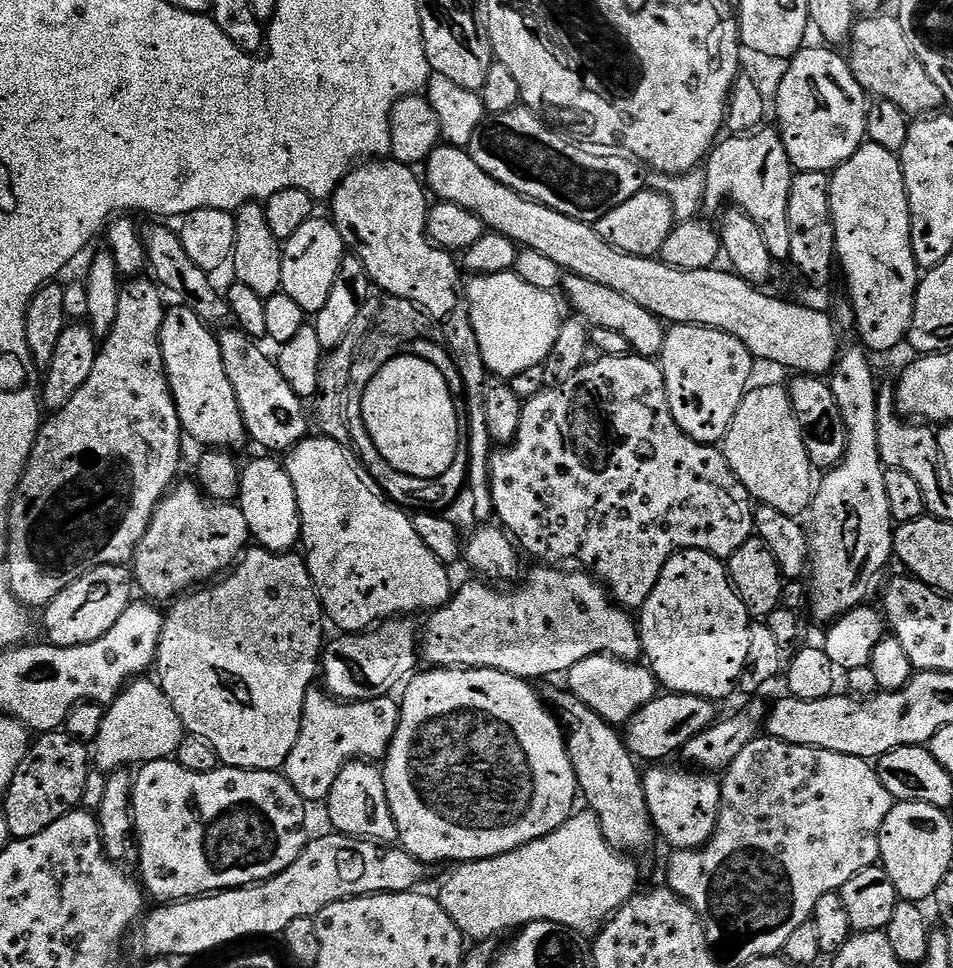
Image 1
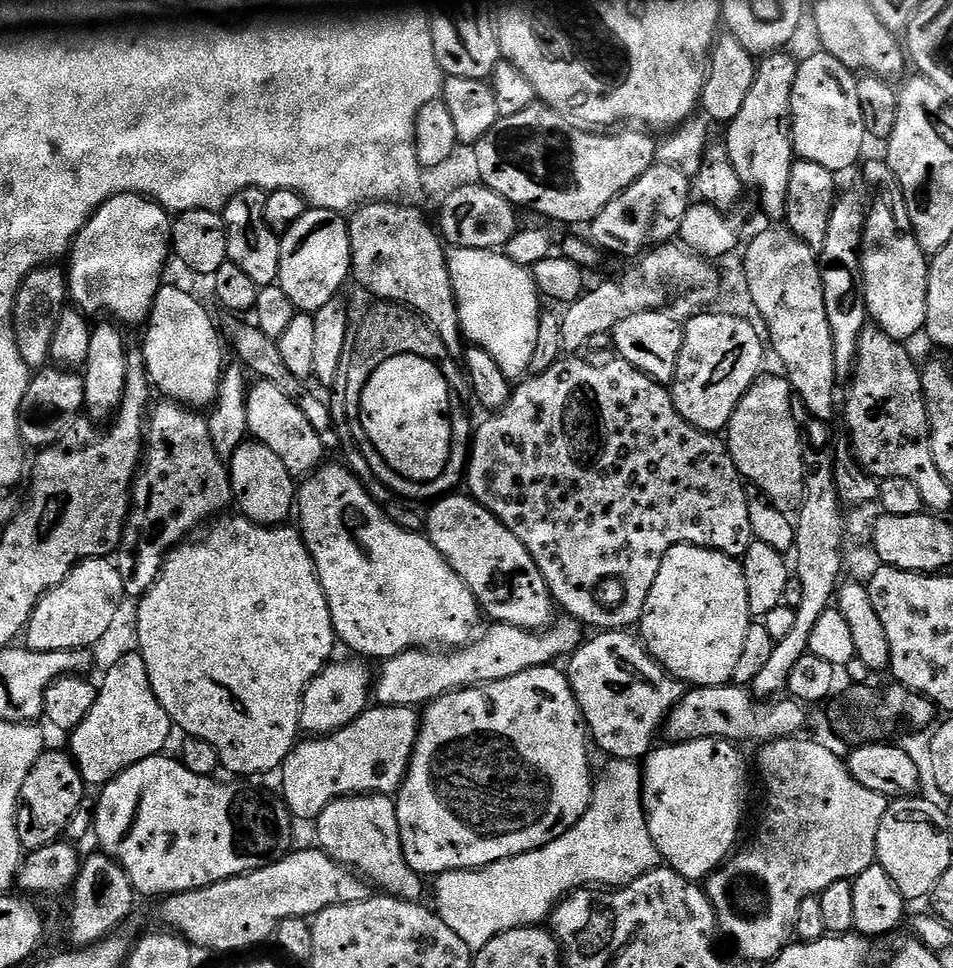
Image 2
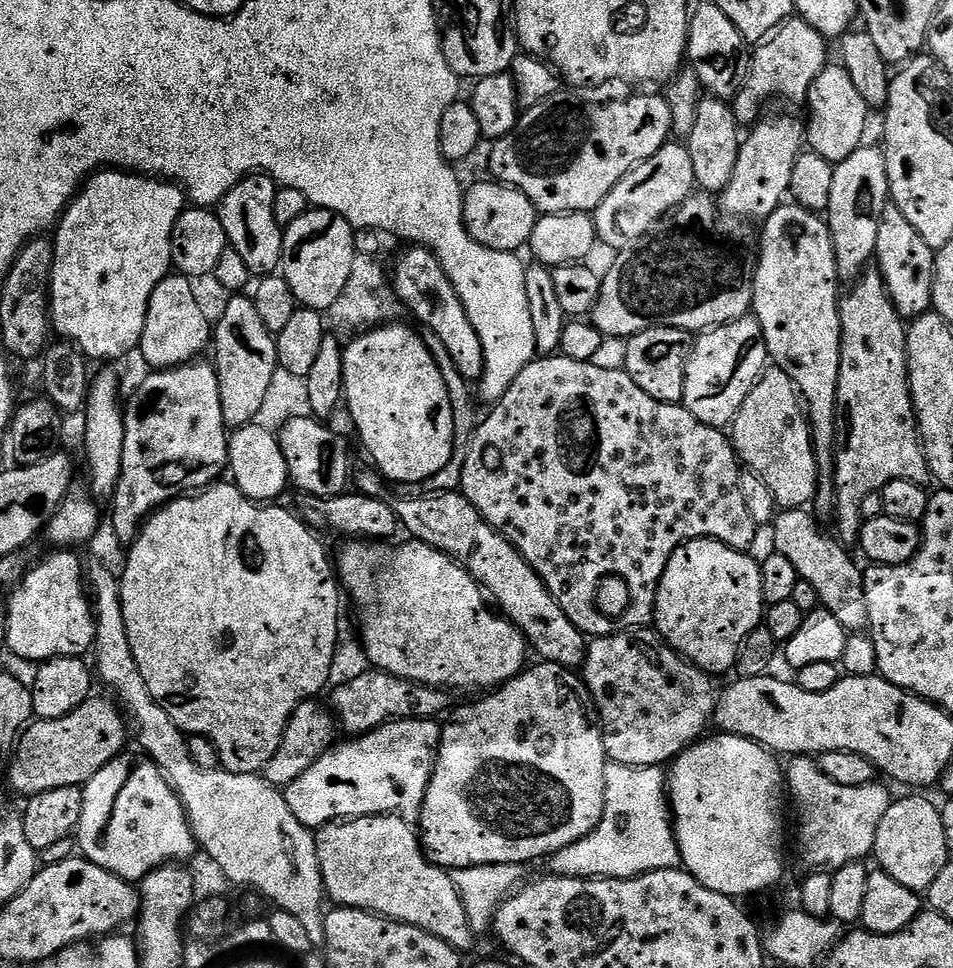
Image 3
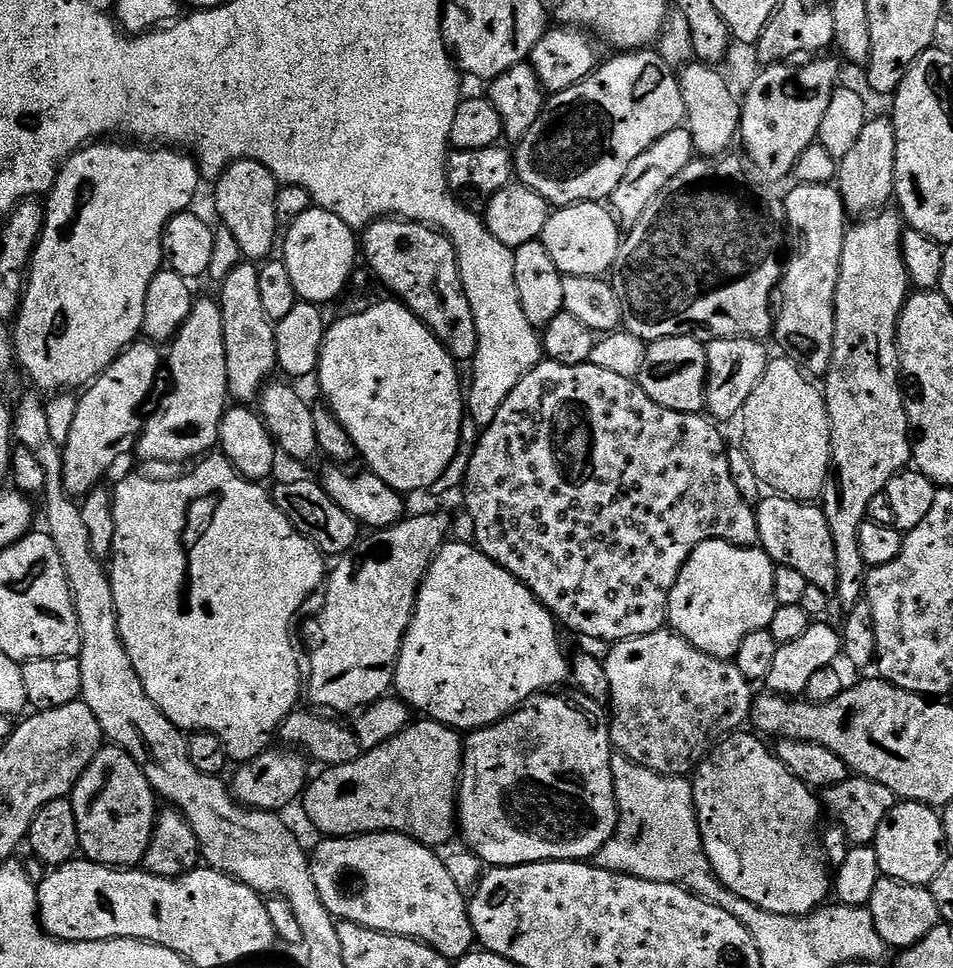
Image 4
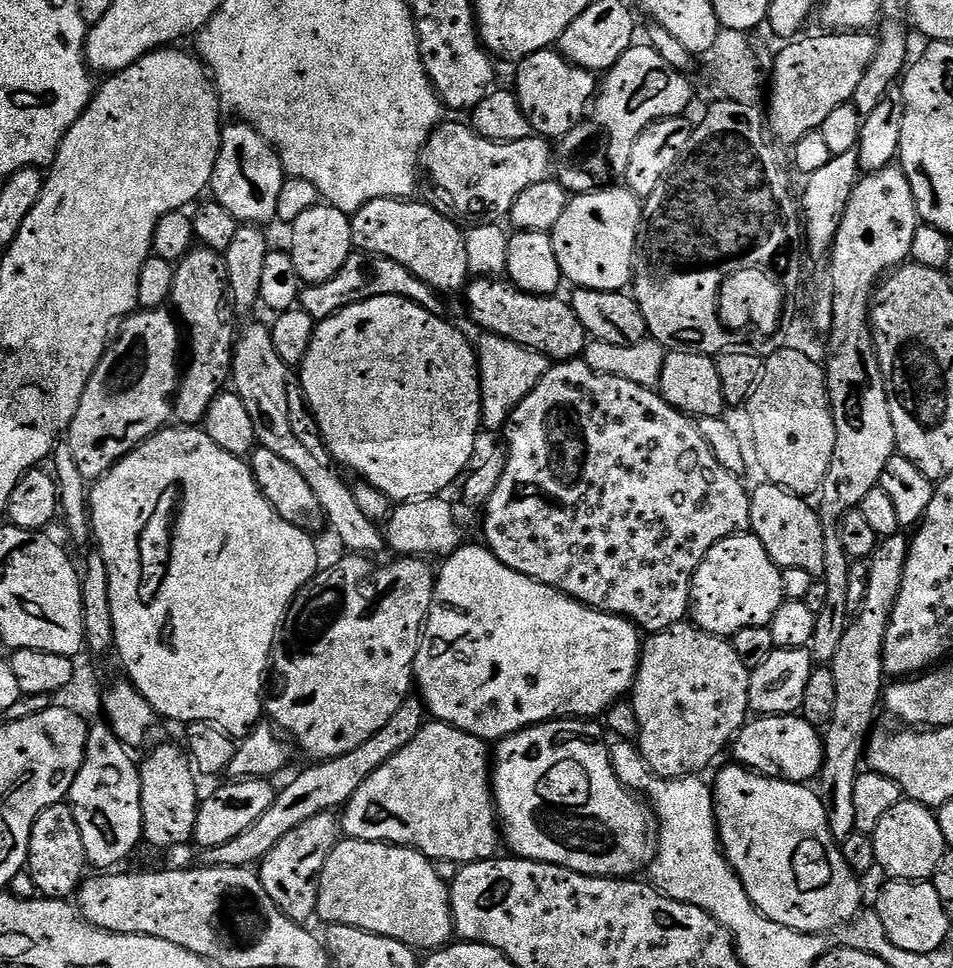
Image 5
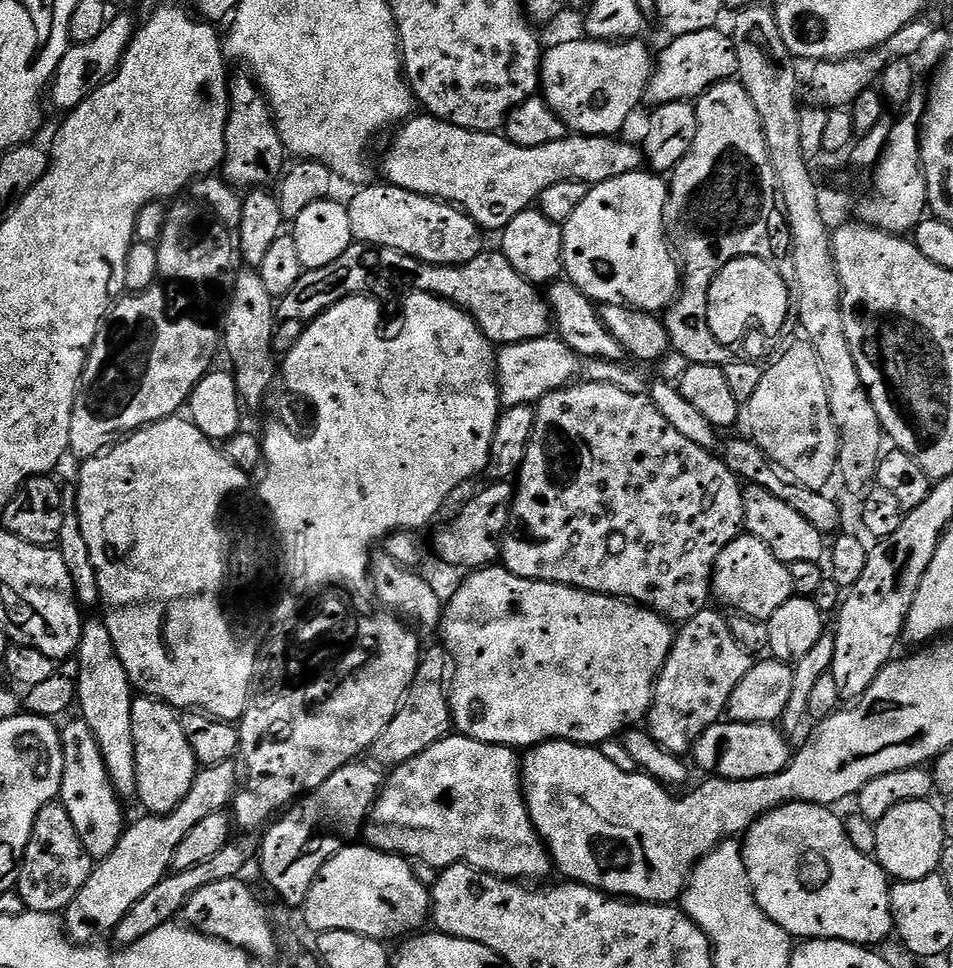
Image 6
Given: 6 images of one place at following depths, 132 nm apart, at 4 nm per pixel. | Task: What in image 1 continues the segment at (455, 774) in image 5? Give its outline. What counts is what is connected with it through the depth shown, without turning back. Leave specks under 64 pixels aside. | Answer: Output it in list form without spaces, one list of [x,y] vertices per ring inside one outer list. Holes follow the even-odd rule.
[[[323,687],[308,689],[302,706],[298,742],[284,763],[282,774],[306,802],[327,801],[334,778],[352,760],[383,761],[398,730],[400,705],[392,696],[345,702],[328,695]]]

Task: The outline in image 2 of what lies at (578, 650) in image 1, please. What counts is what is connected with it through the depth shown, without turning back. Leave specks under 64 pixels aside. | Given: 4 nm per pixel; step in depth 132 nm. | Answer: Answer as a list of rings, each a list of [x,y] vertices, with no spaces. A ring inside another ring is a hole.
[[[571,618],[557,619],[547,630],[531,631],[526,628],[516,628],[514,625],[493,623],[484,637],[473,639],[472,643],[459,650],[429,650],[426,648],[411,648],[394,658],[383,661],[379,665],[380,673],[374,676],[374,700],[377,705],[393,708],[414,708],[427,706],[440,696],[456,692],[459,688],[476,688],[479,684],[498,682],[506,678],[514,678],[514,674],[522,674],[531,668],[542,668],[556,662],[556,659],[567,658],[580,647],[582,643],[582,625],[579,620]]]

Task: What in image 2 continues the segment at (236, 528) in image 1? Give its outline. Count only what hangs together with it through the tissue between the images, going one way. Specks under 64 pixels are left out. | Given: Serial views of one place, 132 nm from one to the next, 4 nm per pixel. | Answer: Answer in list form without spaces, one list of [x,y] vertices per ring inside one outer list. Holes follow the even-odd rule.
[[[160,402],[151,409],[150,419],[144,434],[144,455],[132,481],[128,521],[124,524],[124,533],[120,547],[114,553],[114,563],[122,578],[125,597],[139,598],[148,592],[148,587],[160,576],[164,559],[168,553],[185,539],[184,536],[199,520],[207,516],[219,517],[227,504],[233,503],[232,477],[230,468],[214,450],[210,442],[210,426],[199,411],[175,402]]]

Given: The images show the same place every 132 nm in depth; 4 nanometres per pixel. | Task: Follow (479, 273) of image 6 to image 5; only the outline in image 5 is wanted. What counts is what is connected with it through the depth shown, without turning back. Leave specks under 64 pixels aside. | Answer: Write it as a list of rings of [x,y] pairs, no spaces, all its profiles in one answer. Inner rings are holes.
[[[354,250],[349,254],[342,270],[338,270],[338,274],[334,274],[334,278],[321,284],[307,285],[300,293],[298,304],[306,314],[310,314],[313,320],[319,322],[328,316],[335,316],[340,309],[348,308],[351,304],[383,296],[406,298],[410,302],[422,306],[422,310],[430,310],[430,314],[435,316],[441,315],[442,312],[440,309],[441,293],[426,286],[426,282],[422,282],[422,278],[418,278],[413,272],[406,270],[406,266],[385,256],[376,256],[372,252],[359,250]],[[476,278],[467,285],[468,312],[485,333],[506,336],[515,344],[542,354],[549,361],[563,362],[583,357],[590,341],[586,326],[574,314],[567,299],[555,296],[531,296],[521,292],[504,278]]]

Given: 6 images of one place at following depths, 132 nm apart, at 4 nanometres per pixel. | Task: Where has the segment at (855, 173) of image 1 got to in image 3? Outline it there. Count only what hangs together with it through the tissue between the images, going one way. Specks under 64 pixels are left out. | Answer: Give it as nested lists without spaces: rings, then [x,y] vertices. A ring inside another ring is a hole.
[[[890,206],[882,214],[874,260],[877,265],[880,263],[878,271],[888,287],[888,296],[905,321],[911,322],[932,308],[932,279],[936,273],[934,249],[922,242],[922,234],[906,222],[906,214],[895,206]]]

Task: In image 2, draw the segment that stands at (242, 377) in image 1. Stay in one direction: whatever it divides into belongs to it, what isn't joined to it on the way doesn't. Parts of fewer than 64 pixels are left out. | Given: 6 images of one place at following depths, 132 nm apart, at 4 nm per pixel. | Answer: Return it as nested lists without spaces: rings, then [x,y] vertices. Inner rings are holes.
[[[257,379],[249,387],[246,416],[249,437],[257,444],[270,446],[270,450],[286,462],[286,470],[290,470],[293,477],[307,477],[325,463],[326,451],[314,427],[306,420],[306,415],[270,381]]]

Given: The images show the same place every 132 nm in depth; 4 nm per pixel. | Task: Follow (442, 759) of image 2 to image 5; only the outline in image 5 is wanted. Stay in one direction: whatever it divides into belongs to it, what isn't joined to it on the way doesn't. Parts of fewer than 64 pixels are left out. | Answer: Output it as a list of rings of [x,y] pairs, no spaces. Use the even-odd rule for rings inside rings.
[[[569,718],[567,720],[547,720],[545,724],[532,724],[529,728],[515,732],[499,741],[494,748],[494,763],[492,765],[492,798],[496,802],[496,815],[499,827],[502,829],[502,840],[509,848],[513,857],[521,860],[537,860],[543,864],[557,864],[563,868],[574,870],[587,876],[614,876],[617,878],[632,878],[645,871],[654,848],[654,824],[650,819],[650,808],[643,799],[637,798],[629,789],[620,783],[620,779],[612,769],[612,753],[609,745],[600,741],[599,723],[588,718]]]

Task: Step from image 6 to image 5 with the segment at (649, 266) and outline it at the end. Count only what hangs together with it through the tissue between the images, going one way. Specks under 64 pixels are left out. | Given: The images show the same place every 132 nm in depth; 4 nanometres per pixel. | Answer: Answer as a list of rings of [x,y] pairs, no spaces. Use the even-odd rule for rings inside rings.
[[[624,186],[573,195],[566,210],[562,210],[562,218],[558,218],[558,226],[554,226],[550,233],[554,254],[558,254],[561,277],[576,288],[625,291],[632,283],[641,211],[641,197]]]

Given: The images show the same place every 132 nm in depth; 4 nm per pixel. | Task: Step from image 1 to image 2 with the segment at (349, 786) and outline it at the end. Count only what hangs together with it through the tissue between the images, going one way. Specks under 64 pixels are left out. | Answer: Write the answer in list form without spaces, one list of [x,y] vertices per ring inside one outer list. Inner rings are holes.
[[[371,794],[343,796],[340,800],[330,802],[330,806],[326,806],[326,810],[322,810],[322,814],[316,817],[314,821],[314,827],[316,827],[317,840],[315,843],[320,851],[329,856],[331,860],[335,860],[337,864],[343,864],[353,873],[361,872],[370,883],[380,887],[377,889],[381,893],[396,896],[399,900],[419,901],[421,899],[420,895],[424,892],[425,881],[420,873],[412,871],[412,867],[408,865],[404,857],[402,838],[398,830],[396,801],[392,796],[374,796]]]

